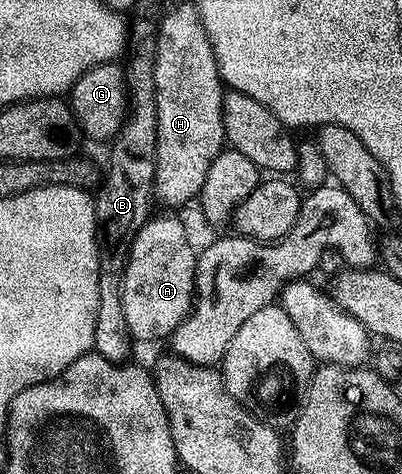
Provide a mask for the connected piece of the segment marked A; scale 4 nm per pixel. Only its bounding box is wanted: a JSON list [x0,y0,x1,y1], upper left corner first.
[122,216,197,343]

